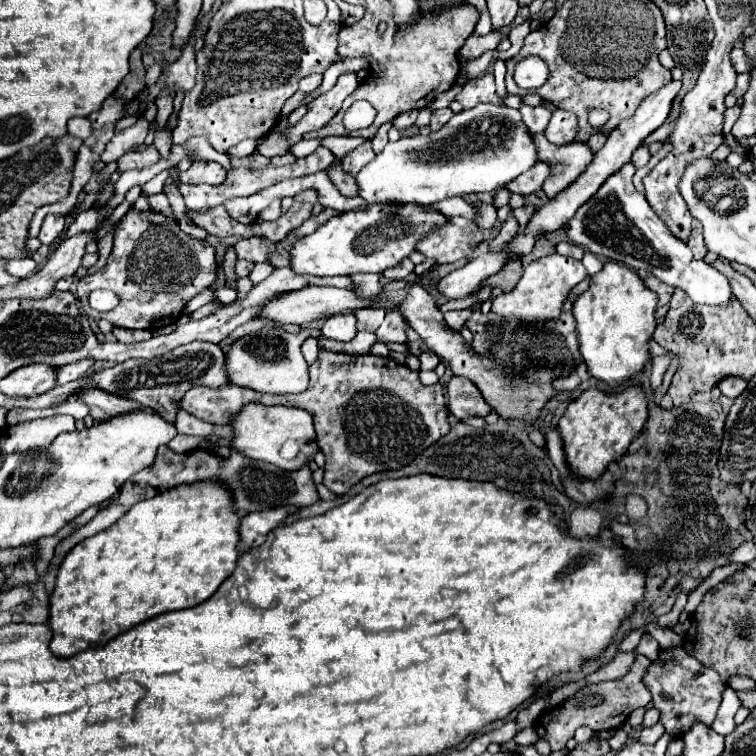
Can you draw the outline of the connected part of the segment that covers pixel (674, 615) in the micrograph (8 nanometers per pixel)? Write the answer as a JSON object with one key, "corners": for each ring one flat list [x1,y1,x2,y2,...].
{"corners":[[680,594,680,596,676,598,676,604,674,604,674,608,672,608,668,614,660,616,660,618,656,620,656,624,658,624,660,628,664,628,664,630,672,630,672,628,678,624,678,616,682,614,682,610,684,610,684,606,686,606,686,598,688,598,688,596]]}

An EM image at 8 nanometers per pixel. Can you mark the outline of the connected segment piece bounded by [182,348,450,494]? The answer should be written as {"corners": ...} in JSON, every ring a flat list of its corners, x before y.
{"corners":[[322,348,318,360,310,366,310,386,300,394,264,394,252,388,242,388,236,384,224,384,218,388,208,386,194,386,182,398,182,408,212,424,224,424,232,412,238,412,248,402,260,402,268,406,284,404,284,406,298,406,308,410,314,416,318,446,326,456,324,468,324,486,336,494,346,494,352,486,356,486,362,478,382,472,382,470,398,470,410,464,420,452,432,446,436,440,450,432,448,424,448,408,444,400,444,388,440,384,424,386,418,378,418,372,394,362,392,358,372,356,372,354,346,354,346,352,332,352]]}

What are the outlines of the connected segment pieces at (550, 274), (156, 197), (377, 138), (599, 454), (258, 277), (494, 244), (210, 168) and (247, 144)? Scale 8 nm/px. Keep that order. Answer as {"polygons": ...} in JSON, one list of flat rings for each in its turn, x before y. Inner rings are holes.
{"polygons":[[[550,254,550,256,538,258,532,264,528,264,528,268,524,270,524,276,520,278,520,282,516,284,516,288,512,292,500,294,494,300,492,312,496,312,504,320,510,320,512,326,518,326,518,324,526,326,530,322,542,322,542,320,556,318,560,314,562,302,566,300,570,288,576,286,578,282,582,282,586,276,588,276,586,268,582,266,580,260,560,256,560,254]],[[160,192,160,194,150,194,150,196,146,196,146,198,148,198,148,204,150,204,152,210,162,212,162,214,174,218,174,214,172,214,172,210,170,210,170,204,168,204,168,198,166,198,164,192]],[[391,122,383,124,371,139,372,149,376,154,380,153,388,143,388,131,391,127]],[[632,384,618,394,608,394,596,386,586,388,578,400,572,400,560,418,558,430,564,436,564,450,568,452,568,464,580,472,580,476,596,478,612,460,626,454,632,438,644,430,648,418,648,400,642,386]],[[262,262,262,264,256,264,256,266,252,268,252,272,250,272,250,280,252,280,254,284,258,284,258,282,266,280,266,278,272,274,272,270,274,270,274,266,272,266,270,262]],[[508,216,504,222,502,222,502,228,498,232,498,236,490,242,490,250,500,250,506,242,510,242,516,234,518,234,520,226,516,224,516,218,514,216]],[[194,162,186,172,180,172,184,184,210,184,218,186,226,180,226,170,216,162]],[[244,140,244,142,236,144,234,148,230,148,228,156,232,156,232,158,246,158,246,156,254,154,254,150,256,150,256,140]]]}

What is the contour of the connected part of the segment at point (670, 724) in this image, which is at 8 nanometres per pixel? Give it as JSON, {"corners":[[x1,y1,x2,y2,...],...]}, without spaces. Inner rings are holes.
{"corners":[[670,648,660,650,658,660,654,660,644,676,644,682,648,684,648,678,658,678,652,684,652,698,654,706,660,710,660,722,664,724,666,732,682,734,690,728,690,724,701,722,711,726,716,718,722,692,726,684,720,680,720,676,712,670,702,666,694,656,688,656,682,648],[708,678,714,678,714,684,710,684]]}

